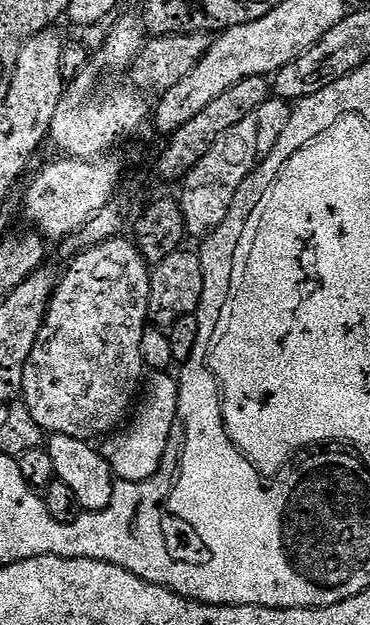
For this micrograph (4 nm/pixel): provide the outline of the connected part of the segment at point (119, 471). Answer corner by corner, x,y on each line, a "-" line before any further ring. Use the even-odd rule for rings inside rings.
151,371
145,377
144,391
141,393
140,400
143,400
143,404
137,405
132,419
125,425
126,432
119,431
117,435
110,438
115,440
105,441
107,444
106,448
104,447
104,455
111,471
119,481
143,482
155,476
157,468
161,466
161,459
164,458
165,447
172,443
173,436
170,435
173,432
175,435
176,432
178,381
169,371

